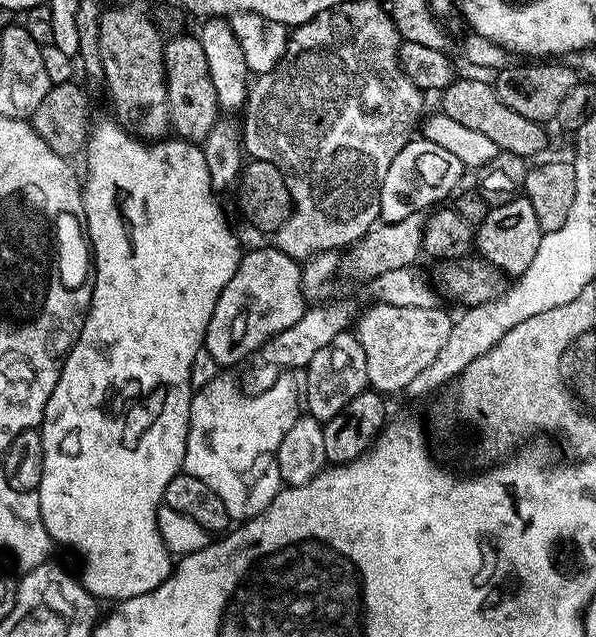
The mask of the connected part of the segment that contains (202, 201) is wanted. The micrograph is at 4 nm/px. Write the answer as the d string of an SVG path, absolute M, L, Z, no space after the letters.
M109 118L95 123L94 126L92 123L83 151L86 174L81 191L85 205L83 225L91 247L93 295L89 301L89 313L85 315L81 334L77 337L76 344L65 355L65 363L61 366L55 392L51 392L51 400L47 400L47 408L43 412L43 420L39 427L43 440L43 480L36 493L39 508L43 512L43 524L50 539L56 545L58 542L59 545L74 550L81 557L79 577L83 588L98 600L110 598L113 604L120 604L127 598L143 596L143 592L159 588L159 584L163 584L163 580L167 580L173 573L175 558L163 544L163 538L159 536L157 509L164 503L167 484L171 484L173 477L183 470L191 404L195 393L193 365L197 362L197 353L200 355L205 345L205 333L207 324L211 324L211 312L215 312L215 304L223 288L227 288L227 280L231 280L231 276L235 276L235 268L239 268L243 247L236 232L229 227L229 222L225 219L224 208L217 203L219 198L213 191L211 176L200 145L186 142L185 139L176 136L158 141L145 141L124 130L120 122Z

